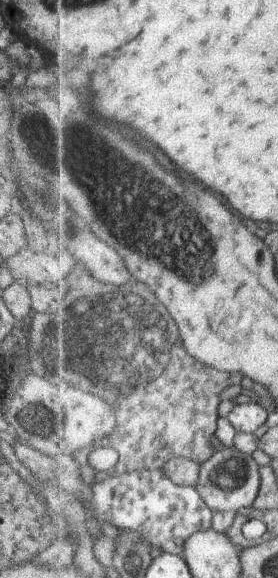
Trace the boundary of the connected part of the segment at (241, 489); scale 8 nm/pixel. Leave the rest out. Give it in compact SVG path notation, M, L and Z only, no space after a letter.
M233 446L215 452L201 466L200 480L196 487L207 505L214 511L234 511L251 508L262 485L260 463L253 454L243 453Z

